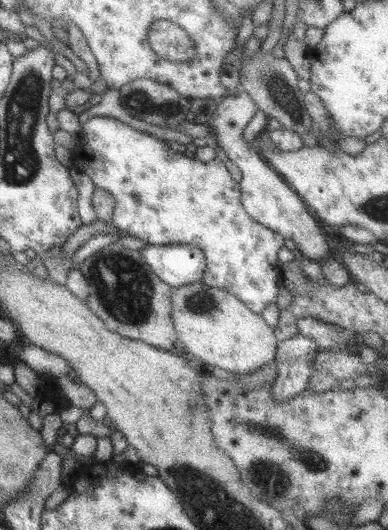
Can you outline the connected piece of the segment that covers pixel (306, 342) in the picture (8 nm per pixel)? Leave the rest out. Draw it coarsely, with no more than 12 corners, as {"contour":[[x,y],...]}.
{"contour":[[299,333],[278,343],[274,400],[308,387],[316,341]]}

